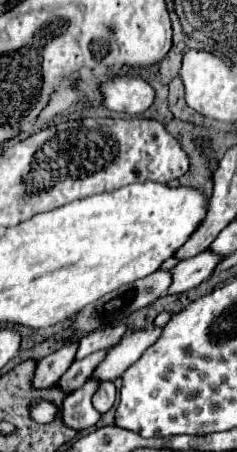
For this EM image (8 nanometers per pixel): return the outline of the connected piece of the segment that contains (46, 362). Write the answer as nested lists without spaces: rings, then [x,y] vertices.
[[[67,343],[67,345],[63,345],[59,351],[43,357],[43,359],[37,363],[33,385],[35,385],[35,387],[55,385],[55,383],[61,379],[61,375],[63,375],[63,373],[71,367],[71,363],[75,361],[75,353],[77,353],[77,343]]]

